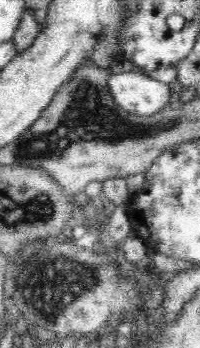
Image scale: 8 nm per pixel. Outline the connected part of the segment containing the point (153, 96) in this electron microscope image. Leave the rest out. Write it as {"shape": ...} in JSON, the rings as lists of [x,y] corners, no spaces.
{"shape":[[[138,72],[111,73],[108,89],[124,111],[147,117],[170,103],[170,87]]]}

